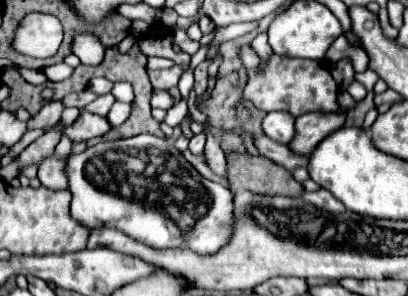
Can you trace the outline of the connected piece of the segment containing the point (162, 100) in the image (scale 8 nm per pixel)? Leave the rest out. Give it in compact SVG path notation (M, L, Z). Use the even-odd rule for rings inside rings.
M154 90L154 93L151 98L151 107L152 108L161 108L164 110L169 110L174 102L172 100L172 97L170 96L168 91L161 91L161 93L156 93L157 91L161 90Z

